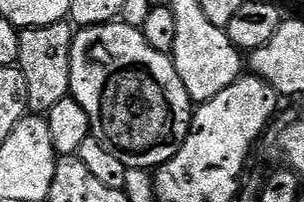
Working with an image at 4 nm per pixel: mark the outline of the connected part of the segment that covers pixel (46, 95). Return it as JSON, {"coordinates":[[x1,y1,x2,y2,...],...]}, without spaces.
{"coordinates":[[69,21,53,22,47,26,28,26,19,29,20,56,17,66,28,80,28,104,35,115,49,114,60,100,71,97,70,81,72,80,72,44,75,27]]}

